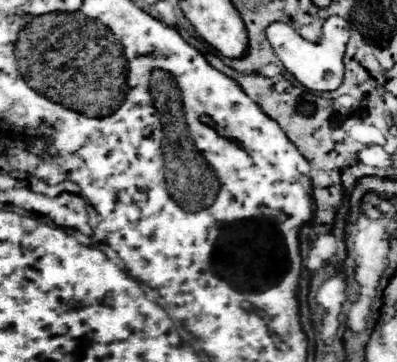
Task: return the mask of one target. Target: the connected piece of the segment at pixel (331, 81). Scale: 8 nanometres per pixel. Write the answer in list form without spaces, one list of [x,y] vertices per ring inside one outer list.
[[[284,22],[270,24],[270,30],[266,30],[266,38],[270,40],[274,52],[282,60],[282,64],[294,74],[294,78],[306,86],[308,90],[324,92],[324,90],[336,90],[342,84],[344,78],[344,50],[348,42],[350,30],[322,30],[320,42],[308,42],[300,34],[296,34],[292,26]]]

